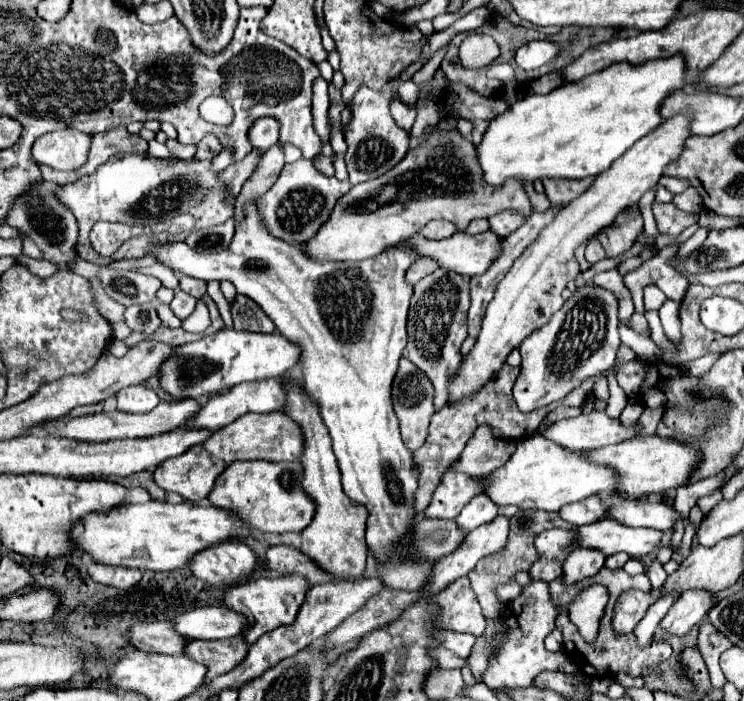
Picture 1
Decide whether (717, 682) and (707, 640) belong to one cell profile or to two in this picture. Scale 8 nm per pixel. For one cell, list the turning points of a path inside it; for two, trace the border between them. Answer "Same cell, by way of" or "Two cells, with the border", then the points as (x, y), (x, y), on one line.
Same cell, by way of (709, 660)

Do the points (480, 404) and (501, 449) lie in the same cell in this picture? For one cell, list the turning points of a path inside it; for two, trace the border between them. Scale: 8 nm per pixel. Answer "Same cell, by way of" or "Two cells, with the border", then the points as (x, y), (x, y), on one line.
Two cells, with the border (449, 471), (460, 459), (466, 444), (481, 425), (487, 424), (494, 430), (498, 438), (517, 441)

